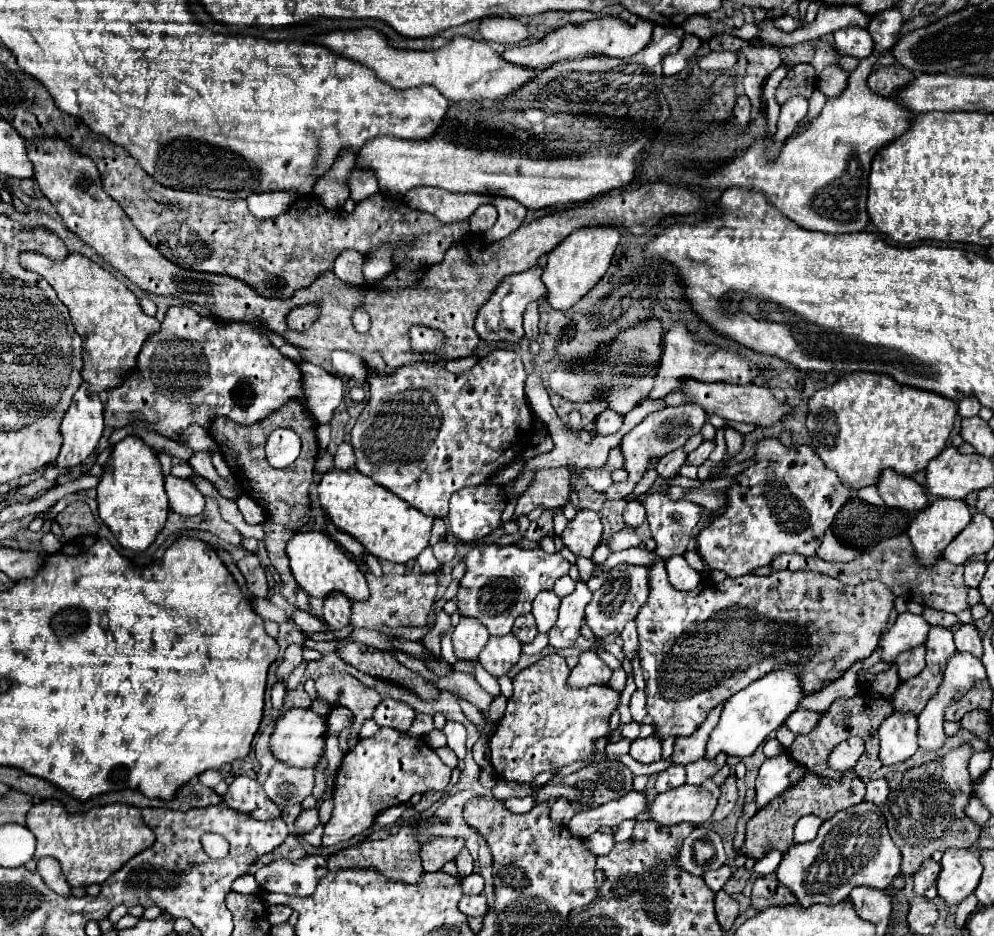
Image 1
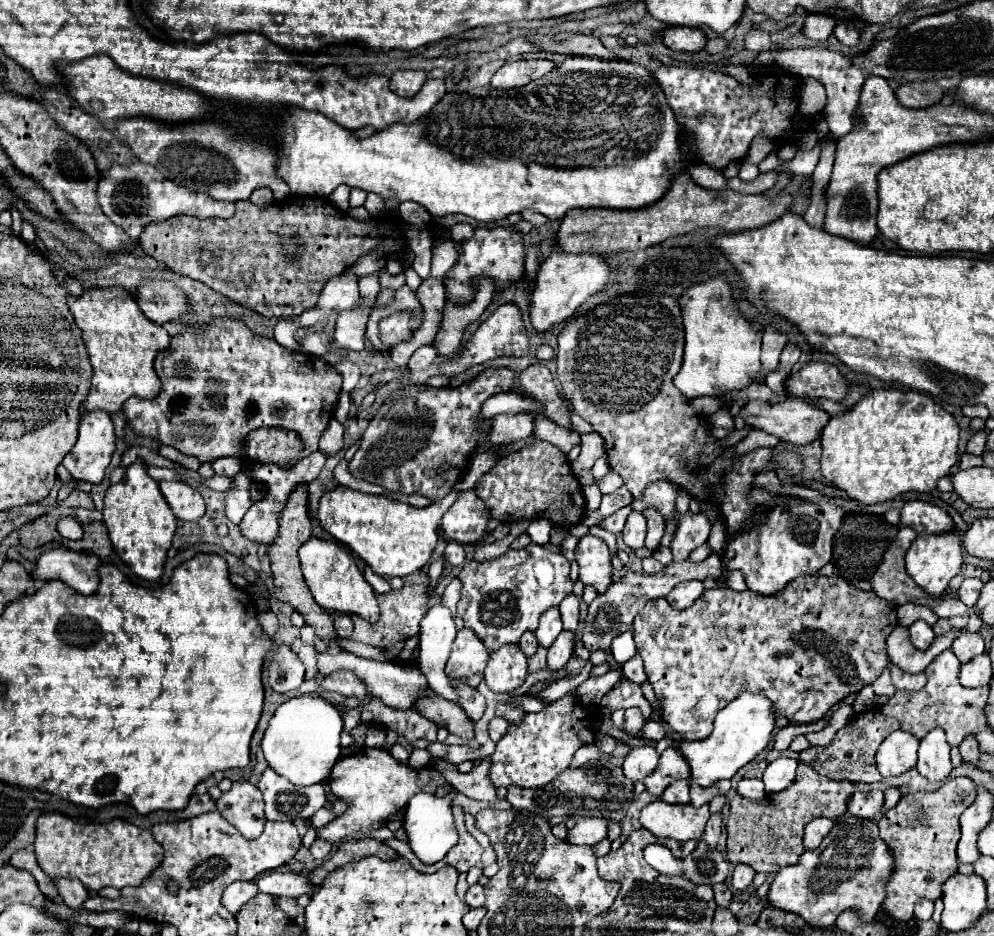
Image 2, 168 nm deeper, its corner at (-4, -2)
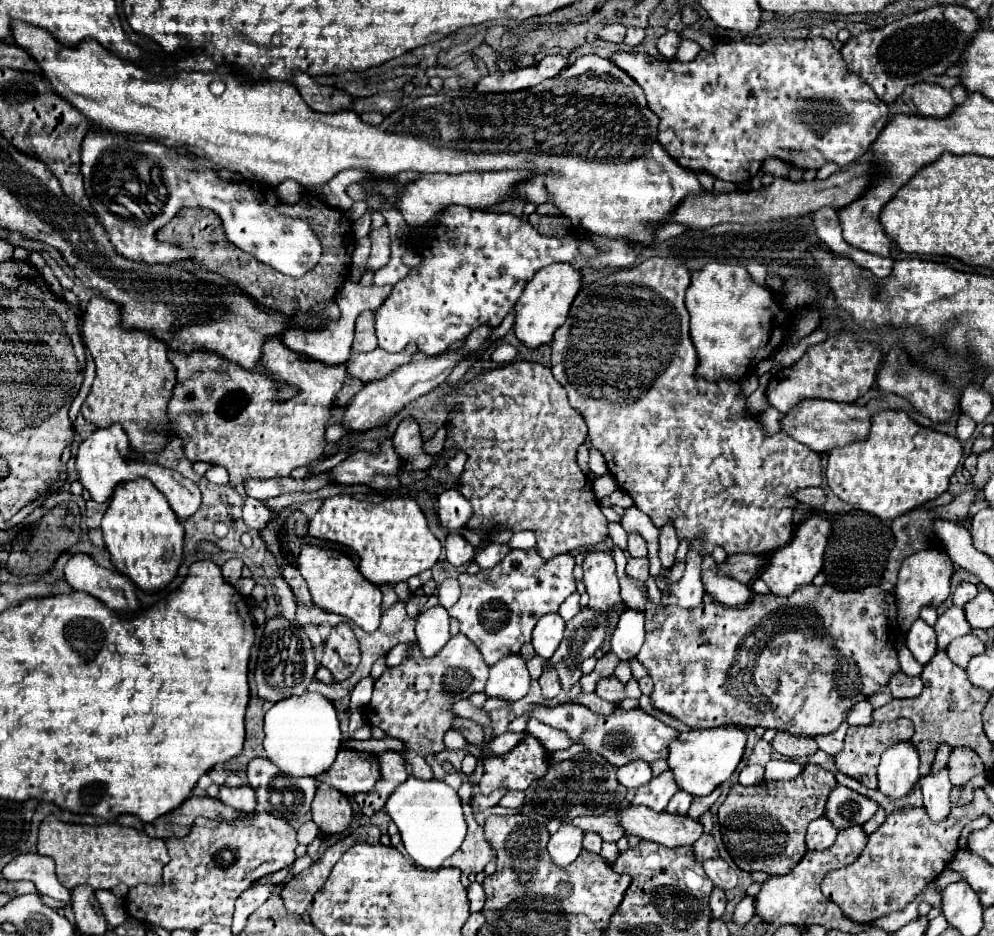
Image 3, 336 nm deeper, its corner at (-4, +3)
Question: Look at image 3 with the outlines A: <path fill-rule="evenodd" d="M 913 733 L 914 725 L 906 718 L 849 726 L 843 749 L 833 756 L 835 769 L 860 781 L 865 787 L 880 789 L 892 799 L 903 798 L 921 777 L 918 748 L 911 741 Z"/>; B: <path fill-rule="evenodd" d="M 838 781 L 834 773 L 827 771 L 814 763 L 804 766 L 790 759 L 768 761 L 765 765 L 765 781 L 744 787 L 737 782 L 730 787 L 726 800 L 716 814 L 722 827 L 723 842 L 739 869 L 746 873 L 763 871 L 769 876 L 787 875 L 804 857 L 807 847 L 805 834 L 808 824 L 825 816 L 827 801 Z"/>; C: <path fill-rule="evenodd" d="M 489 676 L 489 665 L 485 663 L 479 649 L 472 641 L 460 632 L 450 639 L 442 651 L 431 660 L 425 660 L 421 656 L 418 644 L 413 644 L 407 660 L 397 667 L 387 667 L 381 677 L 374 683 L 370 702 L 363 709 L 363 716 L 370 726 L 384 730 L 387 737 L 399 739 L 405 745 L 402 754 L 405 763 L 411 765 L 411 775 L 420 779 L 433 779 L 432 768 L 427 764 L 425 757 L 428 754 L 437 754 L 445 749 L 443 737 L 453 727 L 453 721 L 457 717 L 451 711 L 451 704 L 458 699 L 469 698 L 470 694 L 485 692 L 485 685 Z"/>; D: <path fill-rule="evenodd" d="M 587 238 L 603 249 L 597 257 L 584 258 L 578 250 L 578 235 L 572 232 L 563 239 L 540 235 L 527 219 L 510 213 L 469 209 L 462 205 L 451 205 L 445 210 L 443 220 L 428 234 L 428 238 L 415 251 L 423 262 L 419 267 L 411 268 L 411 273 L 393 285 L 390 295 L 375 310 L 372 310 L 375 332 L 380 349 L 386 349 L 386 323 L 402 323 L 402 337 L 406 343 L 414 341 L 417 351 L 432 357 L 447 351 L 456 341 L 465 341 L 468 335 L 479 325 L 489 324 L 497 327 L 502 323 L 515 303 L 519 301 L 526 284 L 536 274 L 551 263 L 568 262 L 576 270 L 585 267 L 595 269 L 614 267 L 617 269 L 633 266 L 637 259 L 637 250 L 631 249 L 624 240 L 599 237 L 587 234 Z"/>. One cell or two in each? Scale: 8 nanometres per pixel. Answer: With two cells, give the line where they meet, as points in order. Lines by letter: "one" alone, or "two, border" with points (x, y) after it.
A: two, border (910, 740), (897, 740), (881, 753), (876, 768), (877, 787)
B: two, border (803, 766), (792, 780), (765, 780)
C: one
D: one

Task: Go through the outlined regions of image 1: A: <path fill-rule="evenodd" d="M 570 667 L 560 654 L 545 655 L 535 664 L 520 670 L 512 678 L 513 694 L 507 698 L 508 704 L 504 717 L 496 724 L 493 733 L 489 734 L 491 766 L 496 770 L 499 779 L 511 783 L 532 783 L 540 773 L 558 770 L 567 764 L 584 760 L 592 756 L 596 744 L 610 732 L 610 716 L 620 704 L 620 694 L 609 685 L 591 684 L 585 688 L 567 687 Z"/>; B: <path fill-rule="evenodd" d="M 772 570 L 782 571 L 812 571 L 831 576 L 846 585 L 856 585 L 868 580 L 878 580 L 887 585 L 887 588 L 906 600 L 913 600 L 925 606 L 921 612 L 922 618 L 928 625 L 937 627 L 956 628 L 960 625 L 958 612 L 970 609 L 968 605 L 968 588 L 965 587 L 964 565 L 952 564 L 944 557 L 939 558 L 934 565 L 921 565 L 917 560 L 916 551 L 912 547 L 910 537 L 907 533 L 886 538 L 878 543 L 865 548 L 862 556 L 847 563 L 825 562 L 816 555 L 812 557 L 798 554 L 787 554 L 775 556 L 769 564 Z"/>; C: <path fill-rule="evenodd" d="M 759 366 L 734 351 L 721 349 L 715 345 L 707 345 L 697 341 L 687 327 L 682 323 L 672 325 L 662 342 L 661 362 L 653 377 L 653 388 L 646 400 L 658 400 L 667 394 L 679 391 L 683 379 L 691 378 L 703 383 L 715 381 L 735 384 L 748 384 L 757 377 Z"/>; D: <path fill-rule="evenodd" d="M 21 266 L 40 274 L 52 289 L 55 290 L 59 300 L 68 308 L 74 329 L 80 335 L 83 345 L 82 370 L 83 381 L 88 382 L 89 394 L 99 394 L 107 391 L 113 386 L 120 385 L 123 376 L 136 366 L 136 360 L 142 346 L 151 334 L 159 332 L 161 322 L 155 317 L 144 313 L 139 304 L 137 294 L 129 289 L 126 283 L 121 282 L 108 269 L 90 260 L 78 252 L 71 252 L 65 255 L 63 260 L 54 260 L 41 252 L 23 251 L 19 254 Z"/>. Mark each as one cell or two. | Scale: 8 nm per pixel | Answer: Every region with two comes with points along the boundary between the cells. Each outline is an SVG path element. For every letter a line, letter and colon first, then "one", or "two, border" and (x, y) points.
A: one
B: two, border (925, 607), (931, 606), (956, 614)
C: one
D: one

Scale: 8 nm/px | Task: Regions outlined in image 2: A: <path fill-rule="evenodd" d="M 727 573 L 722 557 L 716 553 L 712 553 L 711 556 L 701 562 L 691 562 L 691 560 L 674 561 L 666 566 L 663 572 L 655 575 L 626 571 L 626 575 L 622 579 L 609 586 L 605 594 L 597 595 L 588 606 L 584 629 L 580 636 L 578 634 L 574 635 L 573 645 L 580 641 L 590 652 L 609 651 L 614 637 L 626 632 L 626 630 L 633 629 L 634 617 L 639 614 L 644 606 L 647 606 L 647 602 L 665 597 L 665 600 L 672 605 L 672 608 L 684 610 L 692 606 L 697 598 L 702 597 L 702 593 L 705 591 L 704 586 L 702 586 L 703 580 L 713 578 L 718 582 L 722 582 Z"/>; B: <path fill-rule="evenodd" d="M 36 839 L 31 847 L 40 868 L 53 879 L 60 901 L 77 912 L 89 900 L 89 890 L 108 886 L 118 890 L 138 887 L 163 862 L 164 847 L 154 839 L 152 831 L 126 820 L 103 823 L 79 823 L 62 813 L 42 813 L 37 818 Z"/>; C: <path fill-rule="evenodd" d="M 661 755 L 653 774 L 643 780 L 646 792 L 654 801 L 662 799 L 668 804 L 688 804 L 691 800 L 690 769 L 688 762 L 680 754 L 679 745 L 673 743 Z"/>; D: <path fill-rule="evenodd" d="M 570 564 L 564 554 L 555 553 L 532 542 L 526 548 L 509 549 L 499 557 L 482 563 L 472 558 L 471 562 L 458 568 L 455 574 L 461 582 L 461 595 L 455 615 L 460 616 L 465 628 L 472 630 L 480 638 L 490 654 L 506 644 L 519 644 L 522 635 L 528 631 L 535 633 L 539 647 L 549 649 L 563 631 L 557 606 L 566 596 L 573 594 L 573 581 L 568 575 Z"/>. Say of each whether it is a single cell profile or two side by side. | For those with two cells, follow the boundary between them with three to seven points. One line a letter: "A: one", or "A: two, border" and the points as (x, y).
A: two, border (701, 582), (697, 579), (681, 581), (664, 596)
B: two, border (53, 879), (73, 877), (88, 890)
C: two, border (688, 780), (681, 778), (674, 781), (662, 793), (661, 798)
D: two, border (556, 607), (548, 608), (539, 617), (535, 632)

